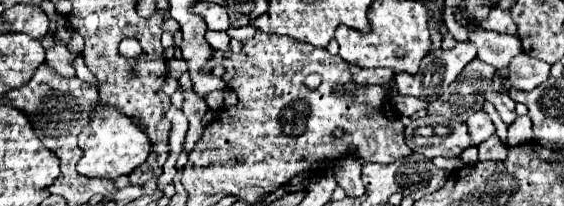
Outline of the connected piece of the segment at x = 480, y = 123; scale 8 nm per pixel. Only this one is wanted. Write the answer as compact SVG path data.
M476 111L472 117L468 117L466 125L468 125L468 133L470 133L470 139L474 145L486 141L488 137L492 137L496 133L492 119L484 111Z

